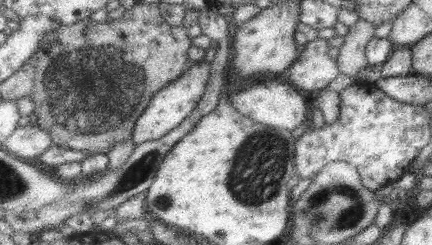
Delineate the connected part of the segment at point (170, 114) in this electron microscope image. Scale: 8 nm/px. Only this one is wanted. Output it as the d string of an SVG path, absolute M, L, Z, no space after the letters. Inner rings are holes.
M203 60L192 67L192 70L188 71L178 82L172 83L165 90L160 91L153 98L149 110L138 121L134 135L136 143L140 145L150 140L162 139L180 127L205 99L212 75L213 63Z

